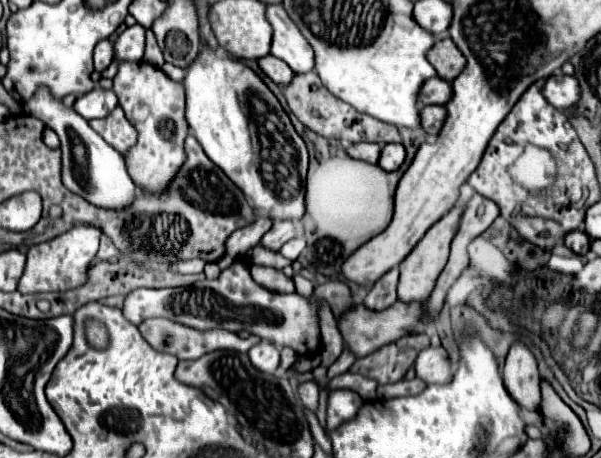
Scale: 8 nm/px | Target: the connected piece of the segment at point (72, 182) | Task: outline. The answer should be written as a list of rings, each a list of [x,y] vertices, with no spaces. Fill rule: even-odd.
[[[40,88],[38,94],[24,104],[24,112],[40,118],[58,134],[62,150],[62,182],[70,192],[86,198],[86,202],[92,206],[106,210],[126,210],[134,204],[136,184],[126,170],[122,154],[114,150],[106,140],[102,140],[100,134],[94,132],[82,116],[78,116],[72,108],[66,108],[62,100],[50,96],[46,88]]]

